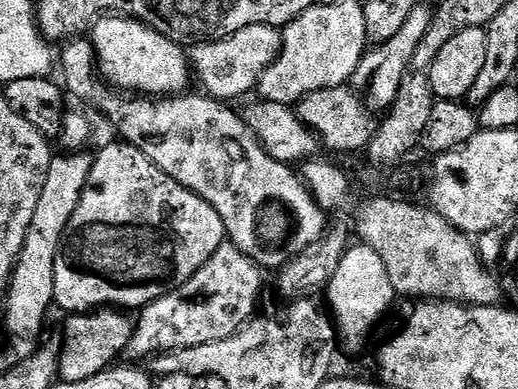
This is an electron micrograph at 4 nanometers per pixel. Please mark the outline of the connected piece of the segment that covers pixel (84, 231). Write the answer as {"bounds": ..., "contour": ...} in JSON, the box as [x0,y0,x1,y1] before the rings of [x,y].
{"bounds":[54,142,226,314],"contour":[[[127,142],[115,143],[108,144],[100,153],[95,153],[90,178],[86,182],[86,190],[82,190],[78,210],[74,210],[74,218],[70,218],[60,239],[58,258],[54,262],[54,304],[57,309],[60,307],[64,314],[104,310],[109,306],[116,310],[132,310],[128,308],[142,310],[158,298],[168,295],[173,288],[179,288],[188,281],[216,253],[218,246],[222,246],[226,242],[222,218],[218,218],[218,210],[214,210],[214,206],[210,206],[210,202],[206,202],[198,194],[186,190],[186,186],[182,186],[177,180],[170,178],[158,166],[154,166],[154,162],[150,162],[150,158],[146,158],[146,154],[140,148],[135,148]]]}

